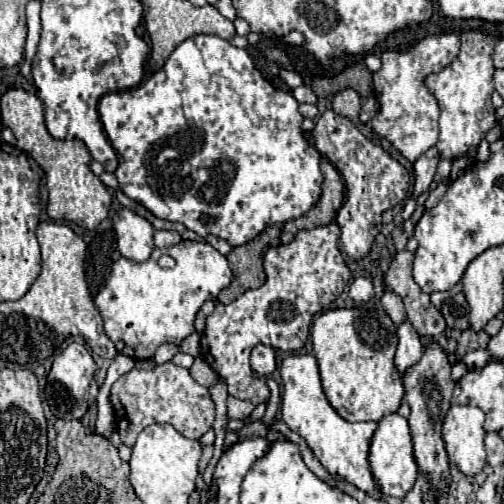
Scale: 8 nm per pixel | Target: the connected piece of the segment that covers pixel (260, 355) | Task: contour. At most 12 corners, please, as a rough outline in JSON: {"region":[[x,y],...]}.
{"region":[[268,345],[252,349],[250,365],[258,377],[276,369],[276,353]]}

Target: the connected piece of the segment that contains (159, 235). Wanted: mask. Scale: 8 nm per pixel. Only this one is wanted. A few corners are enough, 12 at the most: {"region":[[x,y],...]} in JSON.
{"region":[[156,231],[156,247],[172,247],[180,241],[178,231]]}

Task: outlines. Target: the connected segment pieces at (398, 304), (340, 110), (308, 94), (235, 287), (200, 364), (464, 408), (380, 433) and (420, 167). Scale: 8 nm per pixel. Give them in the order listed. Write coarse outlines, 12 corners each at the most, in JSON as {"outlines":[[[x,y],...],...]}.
{"outlines":[[[384,291],[380,301],[394,325],[406,319],[398,293]],[[344,89],[332,99],[338,115],[358,121],[362,99],[354,89]],[[306,85],[292,89],[298,103],[316,103],[314,91]],[[280,225],[232,249],[234,279],[218,295],[228,305],[266,277],[262,257],[280,243]],[[202,357],[194,359],[190,375],[204,387],[214,383],[212,367]],[[452,405],[442,425],[450,463],[464,475],[486,465],[484,413]],[[388,413],[370,443],[382,495],[404,497],[420,469],[408,421]],[[430,147],[416,163],[414,197],[428,191],[440,153]]]}

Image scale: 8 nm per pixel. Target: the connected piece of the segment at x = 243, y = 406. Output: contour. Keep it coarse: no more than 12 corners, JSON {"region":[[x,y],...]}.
{"region":[[228,397],[228,417],[242,419],[252,413],[250,401]]}

